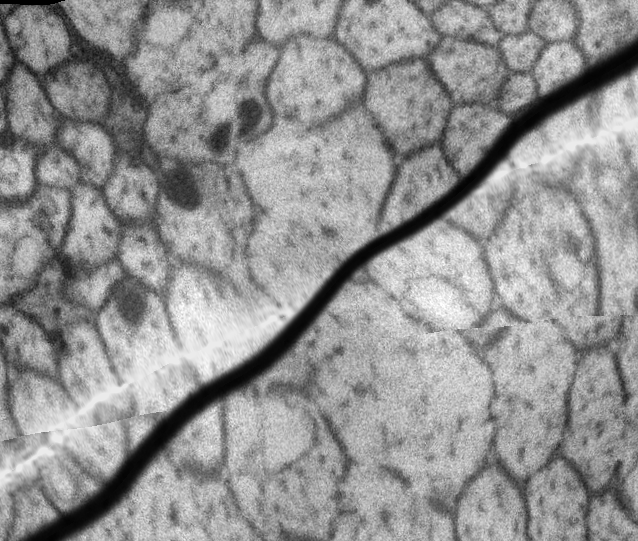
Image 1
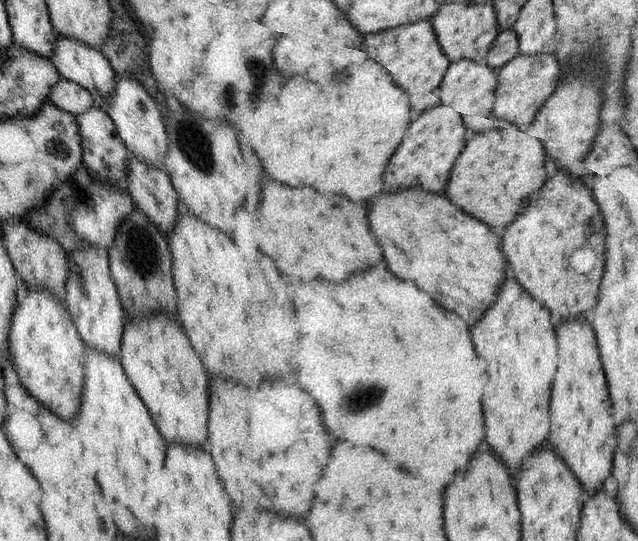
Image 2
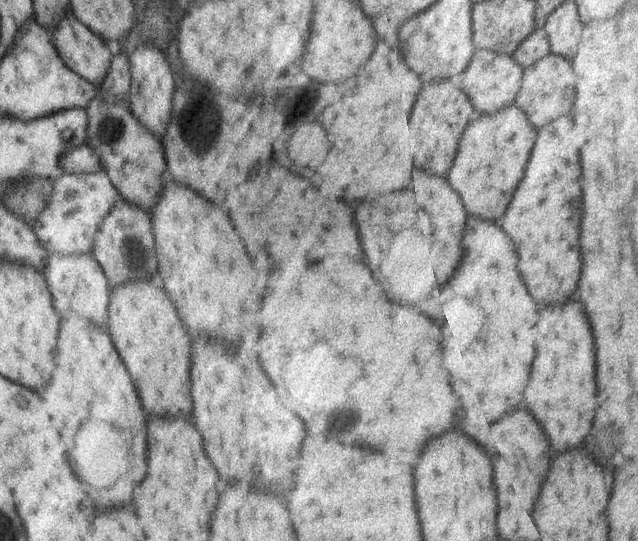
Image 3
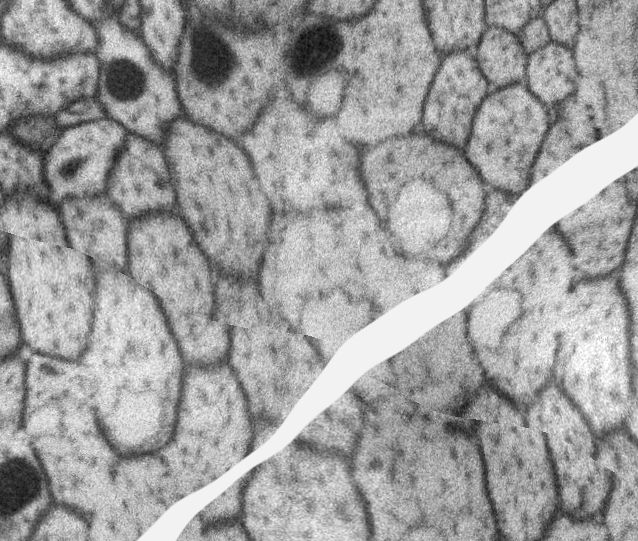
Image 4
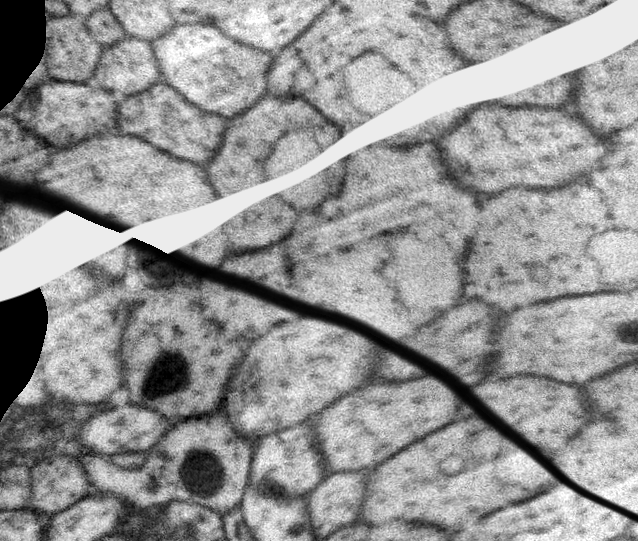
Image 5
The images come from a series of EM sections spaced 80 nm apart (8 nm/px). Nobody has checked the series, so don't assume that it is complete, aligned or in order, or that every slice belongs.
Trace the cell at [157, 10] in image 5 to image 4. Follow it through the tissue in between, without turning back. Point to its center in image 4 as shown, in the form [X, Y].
[552, 74]

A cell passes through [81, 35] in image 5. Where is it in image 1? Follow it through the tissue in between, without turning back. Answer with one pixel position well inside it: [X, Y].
[474, 72]

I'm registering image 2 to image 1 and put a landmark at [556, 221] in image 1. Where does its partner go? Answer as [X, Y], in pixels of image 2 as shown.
[580, 222]

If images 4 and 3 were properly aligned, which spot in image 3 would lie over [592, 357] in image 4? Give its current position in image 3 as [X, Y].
[564, 375]

